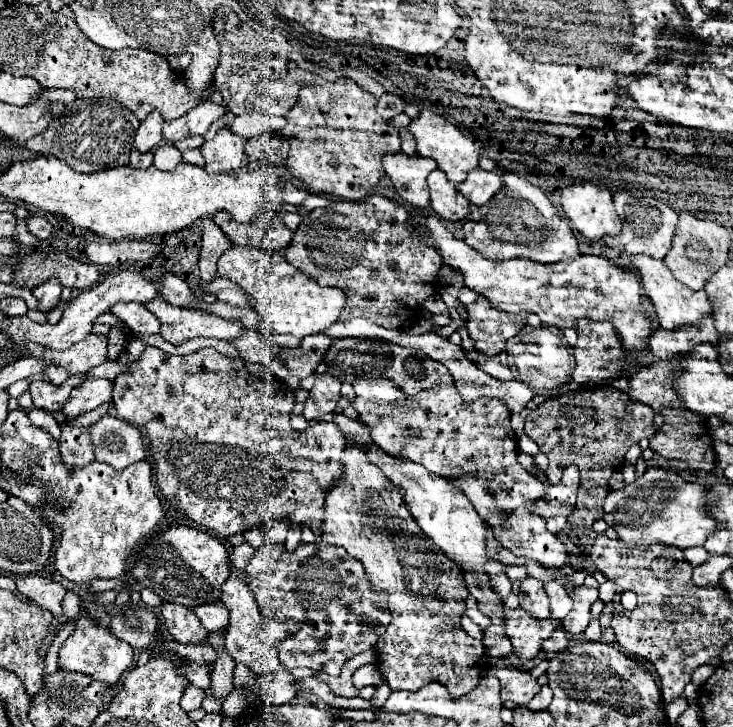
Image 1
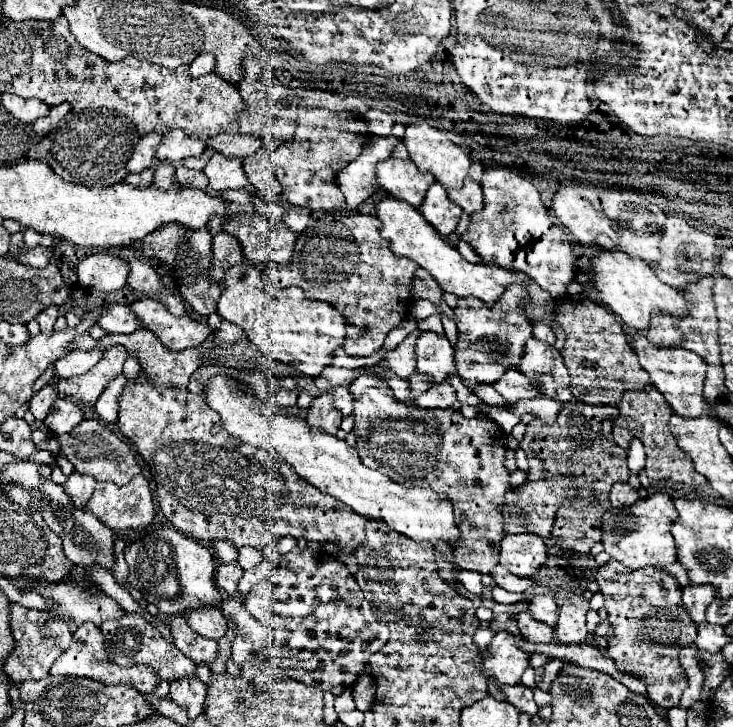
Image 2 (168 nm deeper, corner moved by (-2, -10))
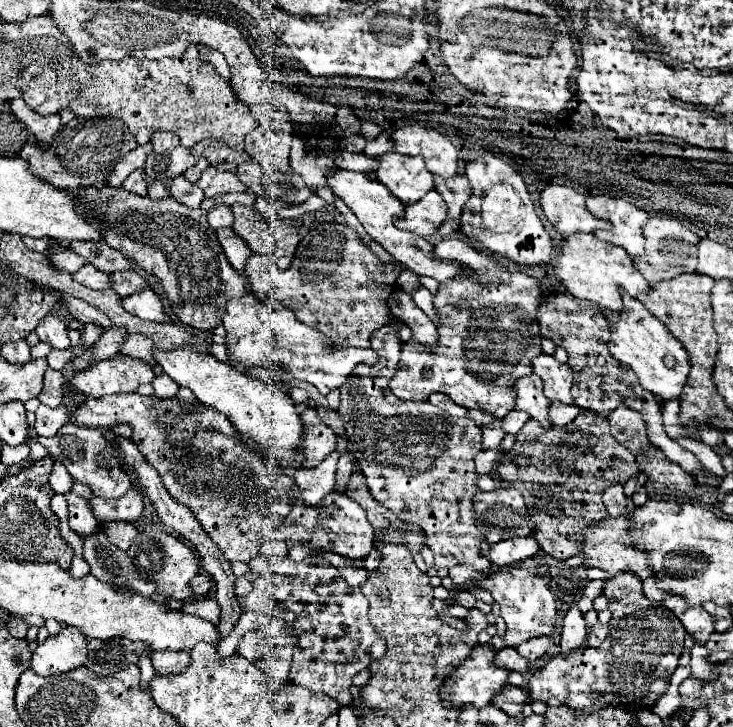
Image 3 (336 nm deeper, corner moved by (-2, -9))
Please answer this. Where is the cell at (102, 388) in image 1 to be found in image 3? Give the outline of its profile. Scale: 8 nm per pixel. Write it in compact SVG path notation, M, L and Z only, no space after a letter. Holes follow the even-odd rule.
M40 405L36 409L34 429L42 437L54 437L58 433L58 429L64 427L68 421L70 421L70 413L68 413L68 409L64 405L54 407L54 409L50 409L46 405Z

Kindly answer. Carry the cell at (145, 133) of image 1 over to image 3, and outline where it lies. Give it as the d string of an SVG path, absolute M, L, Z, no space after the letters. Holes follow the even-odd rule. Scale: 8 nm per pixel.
M146 143L146 145L142 145L142 147L138 145L136 149L132 149L132 151L114 167L114 171L110 173L108 185L110 185L110 187L120 187L122 181L124 181L132 171L144 167L144 161L146 161L146 157L148 157L150 153L152 153L152 145L150 145L150 143Z

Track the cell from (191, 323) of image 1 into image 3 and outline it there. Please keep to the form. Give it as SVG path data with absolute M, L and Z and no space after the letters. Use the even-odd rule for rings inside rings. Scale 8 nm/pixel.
M144 289L140 293L134 293L134 295L126 297L126 299L122 299L122 305L124 305L124 309L128 313L138 315L140 319L154 321L154 323L174 323L166 315L160 297L152 289Z

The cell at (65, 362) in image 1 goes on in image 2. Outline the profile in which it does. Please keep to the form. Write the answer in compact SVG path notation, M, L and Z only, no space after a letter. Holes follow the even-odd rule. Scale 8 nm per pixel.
M122 346L108 348L104 352L104 358L92 370L88 370L82 376L58 380L56 388L60 394L64 394L70 400L94 404L100 398L100 394L108 388L108 382L112 382L114 378L118 378L122 374L126 356L128 356L128 352Z

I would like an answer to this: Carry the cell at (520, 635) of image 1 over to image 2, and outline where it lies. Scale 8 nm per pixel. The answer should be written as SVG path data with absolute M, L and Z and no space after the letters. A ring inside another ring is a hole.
M508 632L494 634L490 646L480 650L480 672L494 680L494 684L518 684L520 676L528 668L528 654L516 648L516 638Z

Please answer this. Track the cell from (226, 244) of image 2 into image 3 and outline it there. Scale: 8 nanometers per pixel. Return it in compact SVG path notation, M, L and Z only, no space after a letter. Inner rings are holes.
M218 229L216 231L216 237L228 257L228 263L238 271L238 273L244 273L244 267L246 267L246 261L250 257L250 247L232 231L232 229Z

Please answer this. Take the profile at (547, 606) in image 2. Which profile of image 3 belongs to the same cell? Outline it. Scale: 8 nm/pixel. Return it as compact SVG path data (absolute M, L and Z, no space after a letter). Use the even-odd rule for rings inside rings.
M510 569L510 571L498 571L490 573L480 587L488 589L494 597L494 601L500 605L502 619L506 621L506 647L518 647L518 643L536 637L536 635L550 635L556 627L556 601L550 595L550 589L546 581L540 576L524 574L524 569Z

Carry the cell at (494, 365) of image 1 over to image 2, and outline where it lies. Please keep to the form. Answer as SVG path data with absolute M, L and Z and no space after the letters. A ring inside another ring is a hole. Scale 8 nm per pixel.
M508 370L506 376L502 376L494 388L510 402L516 404L518 400L526 400L526 398L536 398L542 392L542 384L536 380L528 380L522 372L518 370Z

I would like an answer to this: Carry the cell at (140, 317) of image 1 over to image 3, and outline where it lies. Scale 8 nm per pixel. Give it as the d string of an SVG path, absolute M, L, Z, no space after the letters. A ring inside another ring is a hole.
M62 295L68 311L72 313L74 319L78 319L80 323L92 323L98 325L102 329L110 329L114 323L110 321L110 317L106 313L102 313L100 309L96 309L94 305L78 299L78 297L70 297L70 295Z

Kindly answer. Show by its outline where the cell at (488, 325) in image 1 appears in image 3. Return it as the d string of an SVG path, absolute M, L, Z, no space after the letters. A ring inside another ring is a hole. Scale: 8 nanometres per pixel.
M444 239L434 245L434 251L440 257L472 267L476 277L470 279L476 281L462 279L440 285L434 295L434 305L442 317L436 325L440 335L438 353L428 357L426 349L414 339L404 343L390 389L404 401L426 401L430 393L440 391L466 409L482 409L496 417L504 417L514 407L514 393L510 387L522 373L530 373L516 365L530 365L532 357L542 353L536 319L538 305L542 303L542 289L532 275L520 269L500 267L486 257L484 251L470 247L460 239Z

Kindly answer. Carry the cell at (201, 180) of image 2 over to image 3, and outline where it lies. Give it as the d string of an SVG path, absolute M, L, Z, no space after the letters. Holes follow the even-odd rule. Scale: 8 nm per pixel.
M184 175L182 177L174 177L172 185L170 185L170 195L174 199L178 199L180 203L188 205L188 207L198 207L204 199L202 189L196 183L190 183Z

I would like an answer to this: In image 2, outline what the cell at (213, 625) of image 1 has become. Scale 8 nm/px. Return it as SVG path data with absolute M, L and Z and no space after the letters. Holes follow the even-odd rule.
M202 606L202 608L196 608L190 614L186 614L186 622L188 622L188 626L196 634L200 634L204 638L212 638L212 640L222 638L222 634L228 628L226 618L222 616L222 612L220 612L218 606Z

